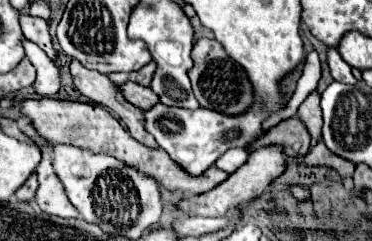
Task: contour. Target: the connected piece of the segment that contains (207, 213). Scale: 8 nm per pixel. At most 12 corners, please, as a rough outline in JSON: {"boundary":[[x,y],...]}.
{"boundary":[[282,147],[254,149],[226,181],[182,199],[194,217],[222,217],[284,171]]}

